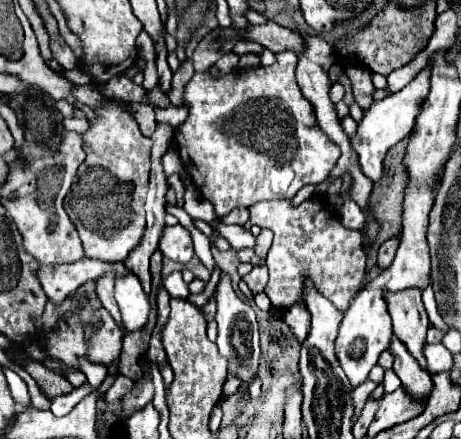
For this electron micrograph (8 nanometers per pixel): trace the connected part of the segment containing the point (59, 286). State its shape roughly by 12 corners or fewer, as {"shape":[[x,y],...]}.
{"shape":[[83,258],[75,264],[41,266],[37,278],[47,297],[61,302],[81,284],[121,262]]}

